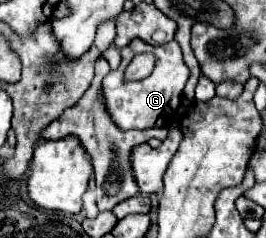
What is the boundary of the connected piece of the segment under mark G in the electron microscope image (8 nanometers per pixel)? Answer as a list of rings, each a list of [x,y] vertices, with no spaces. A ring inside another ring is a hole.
[[[131,41],[123,51],[121,51],[121,65],[111,71],[105,79],[103,79],[103,97],[107,103],[107,109],[113,117],[113,121],[117,121],[117,125],[121,129],[149,129],[149,127],[165,127],[169,123],[169,119],[175,115],[177,107],[181,105],[181,93],[183,87],[187,83],[187,75],[189,69],[183,61],[183,53],[181,47],[177,45],[177,41],[169,41],[165,45],[147,45],[143,41]],[[137,53],[155,53],[157,55],[157,65],[155,71],[141,79],[141,81],[125,81],[123,73],[125,67],[129,65],[129,61],[137,55]]]

